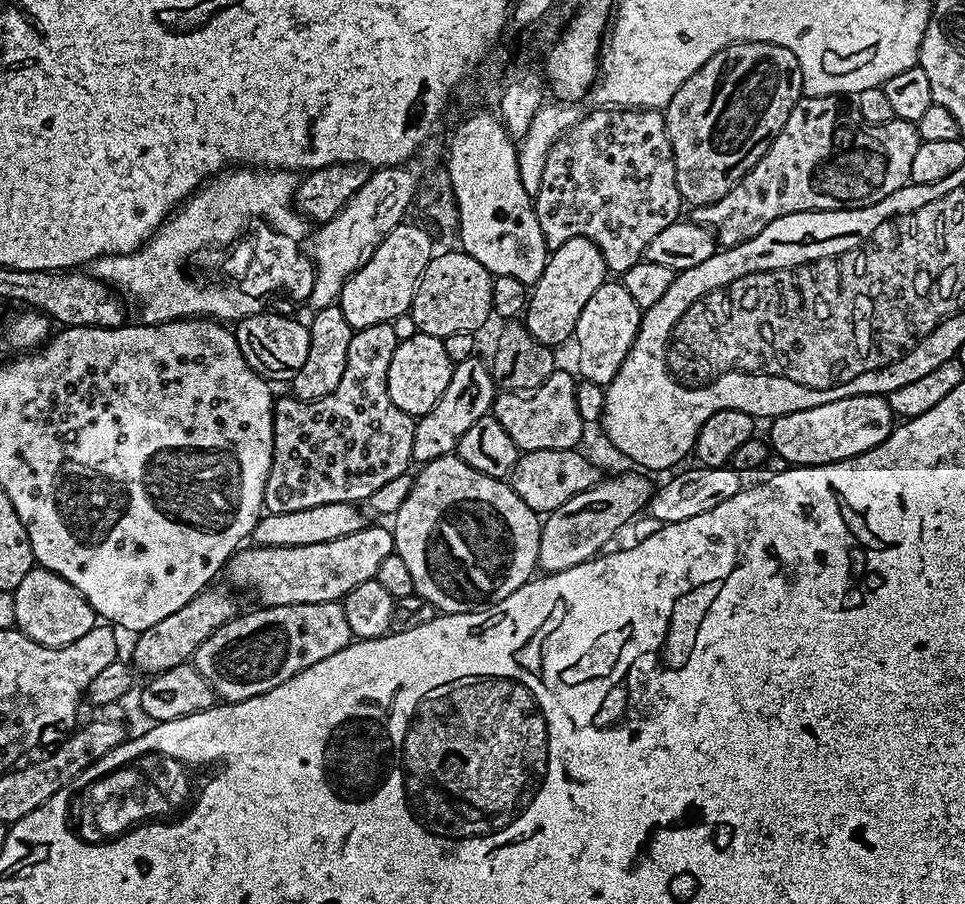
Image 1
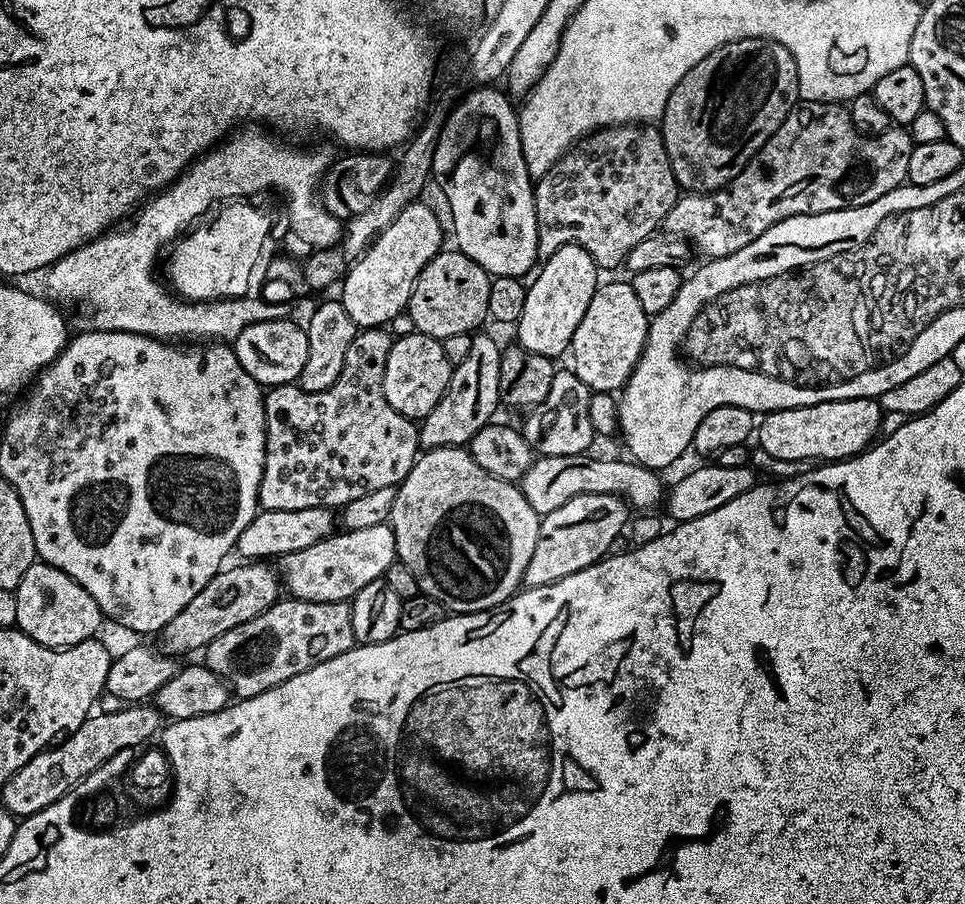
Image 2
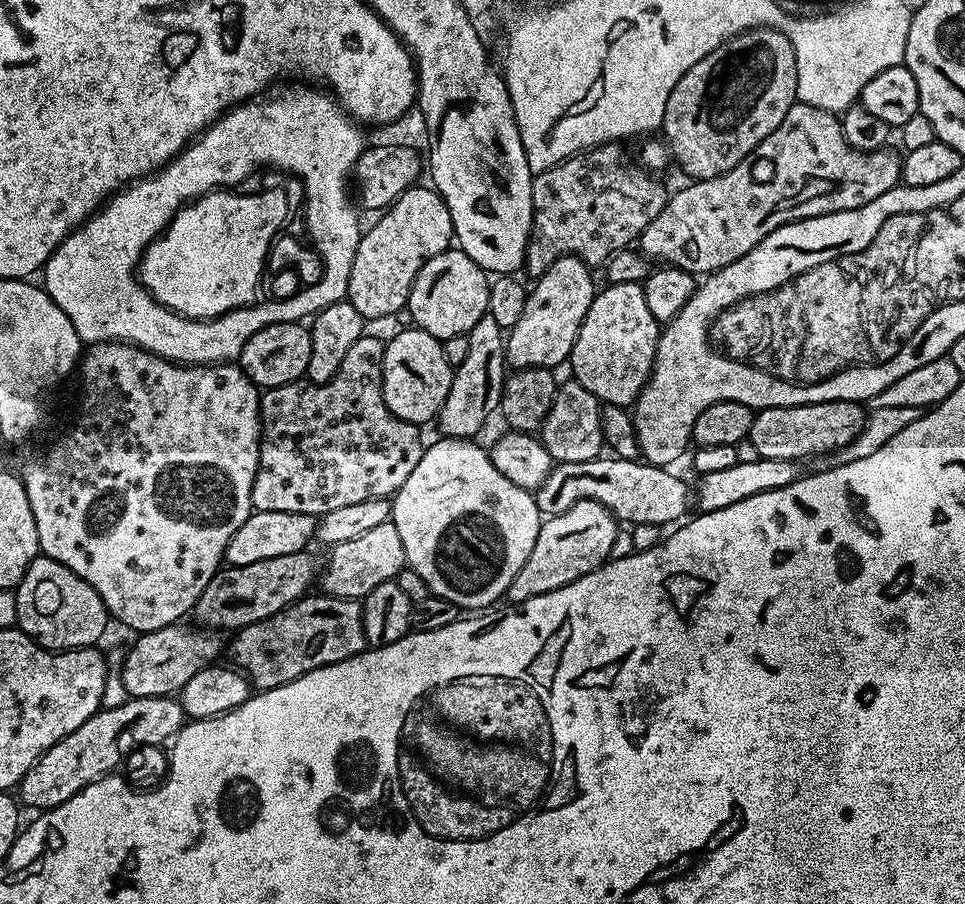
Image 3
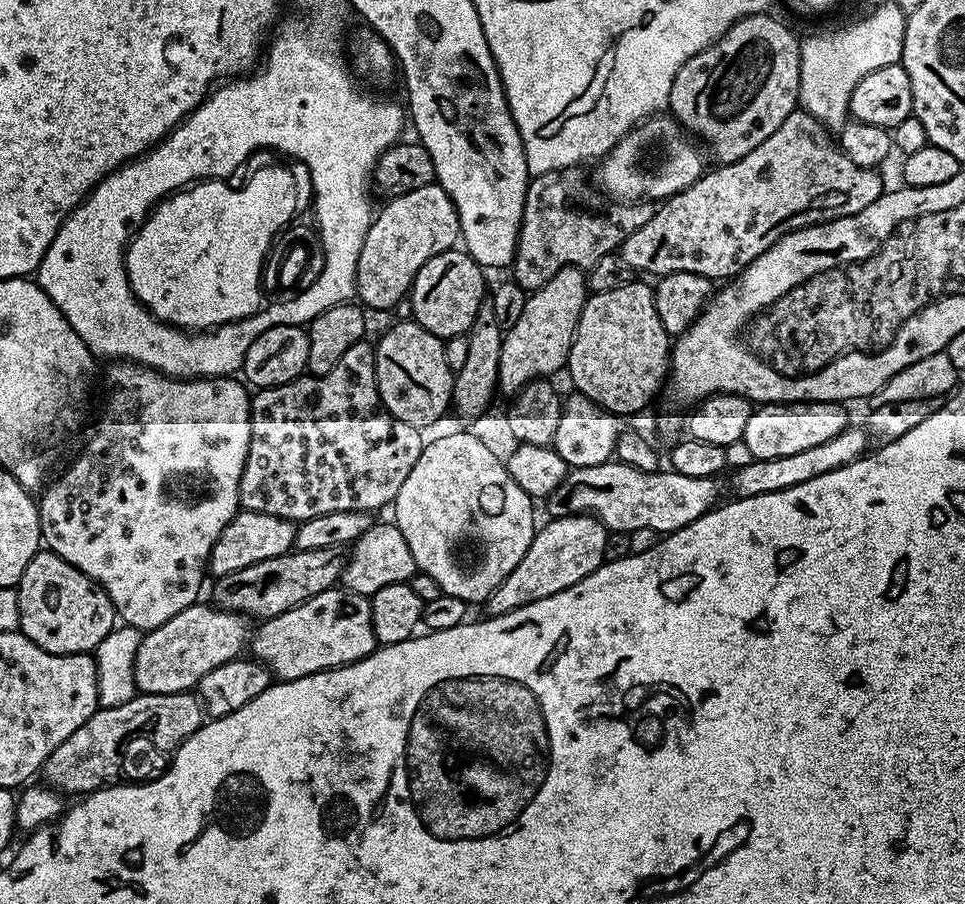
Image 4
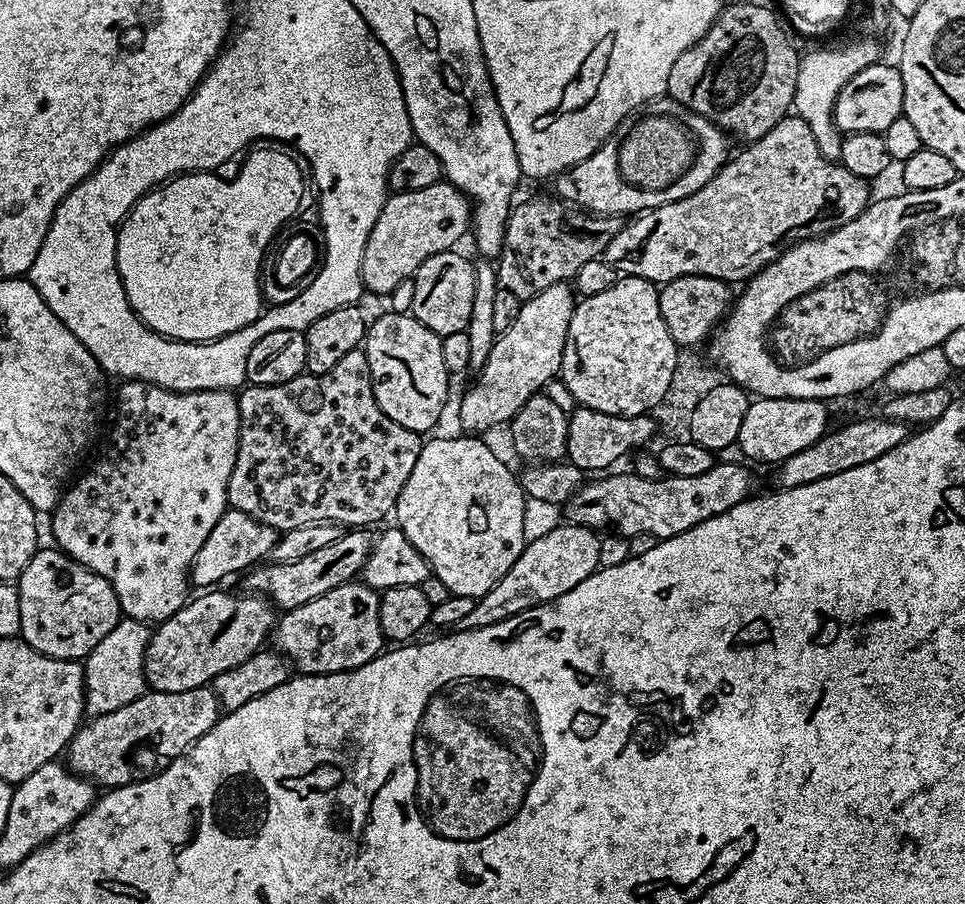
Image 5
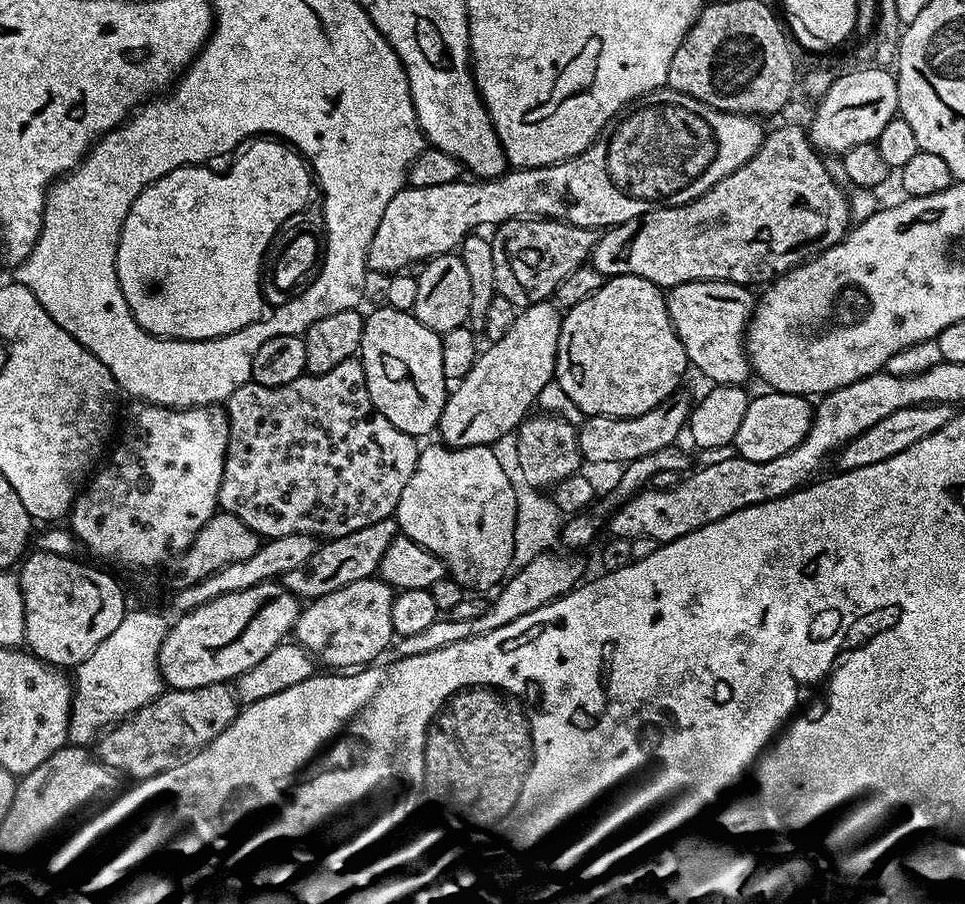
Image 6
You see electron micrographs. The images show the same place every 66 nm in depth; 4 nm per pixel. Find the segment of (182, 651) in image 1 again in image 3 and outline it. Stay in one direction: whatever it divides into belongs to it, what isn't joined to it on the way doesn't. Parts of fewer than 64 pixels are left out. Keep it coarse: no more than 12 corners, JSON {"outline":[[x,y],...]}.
{"outline":[[305,550],[221,567],[197,625],[239,630],[295,604],[318,574]]}

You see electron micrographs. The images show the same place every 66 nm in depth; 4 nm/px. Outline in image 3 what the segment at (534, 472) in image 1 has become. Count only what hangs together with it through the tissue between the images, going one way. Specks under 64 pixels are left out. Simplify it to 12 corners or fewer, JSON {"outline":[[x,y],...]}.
{"outline":[[640,460],[557,463],[534,492],[557,516],[597,500],[628,526],[675,525],[690,488]]}

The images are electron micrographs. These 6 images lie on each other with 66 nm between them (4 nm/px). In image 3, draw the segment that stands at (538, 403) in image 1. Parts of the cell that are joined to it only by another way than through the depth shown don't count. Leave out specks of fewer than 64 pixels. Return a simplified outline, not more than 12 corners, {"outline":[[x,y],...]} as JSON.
{"outline":[[561,383],[540,426],[553,461],[586,462],[605,447],[601,401]]}

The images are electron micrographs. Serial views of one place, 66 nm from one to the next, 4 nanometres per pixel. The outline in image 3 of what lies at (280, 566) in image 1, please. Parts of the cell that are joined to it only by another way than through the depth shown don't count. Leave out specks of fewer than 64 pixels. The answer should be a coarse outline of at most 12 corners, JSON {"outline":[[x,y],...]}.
{"outline":[[392,523],[331,549],[318,584],[360,600],[406,566]]}

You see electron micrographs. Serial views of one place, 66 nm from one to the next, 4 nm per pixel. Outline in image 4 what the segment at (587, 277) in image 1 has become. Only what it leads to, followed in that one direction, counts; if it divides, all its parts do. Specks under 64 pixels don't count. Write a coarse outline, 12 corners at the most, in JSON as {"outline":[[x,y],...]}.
{"outline":[[579,268],[529,295],[503,333],[501,393],[568,363],[588,300]]}

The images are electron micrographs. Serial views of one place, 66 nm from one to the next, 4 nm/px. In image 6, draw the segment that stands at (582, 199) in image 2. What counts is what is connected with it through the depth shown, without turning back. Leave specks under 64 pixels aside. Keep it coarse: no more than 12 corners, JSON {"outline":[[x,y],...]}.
{"outline":[[507,220],[491,241],[496,294],[548,300],[597,229]]}

